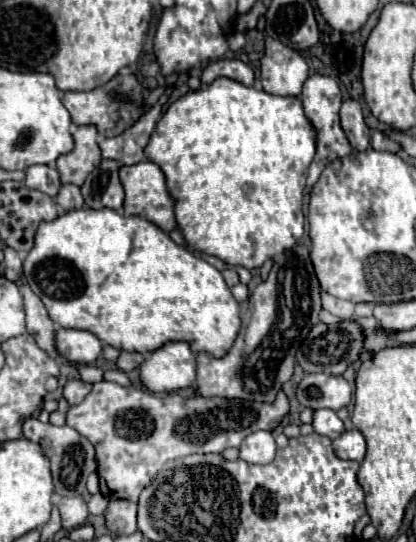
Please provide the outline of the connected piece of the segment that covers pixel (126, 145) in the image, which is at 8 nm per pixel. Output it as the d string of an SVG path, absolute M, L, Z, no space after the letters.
M159 106L143 114L131 128L115 138L101 138L99 148L103 158L117 160L119 164L137 164L147 160L143 148L149 142L149 136L159 120Z

